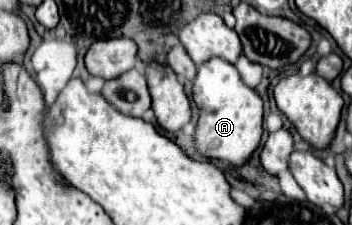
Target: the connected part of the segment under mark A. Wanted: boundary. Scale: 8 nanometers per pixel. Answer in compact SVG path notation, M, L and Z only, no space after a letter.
M211 58L197 68L193 82L193 102L197 104L195 150L207 160L221 160L233 166L249 162L263 136L263 100L239 76L237 68L225 60Z

